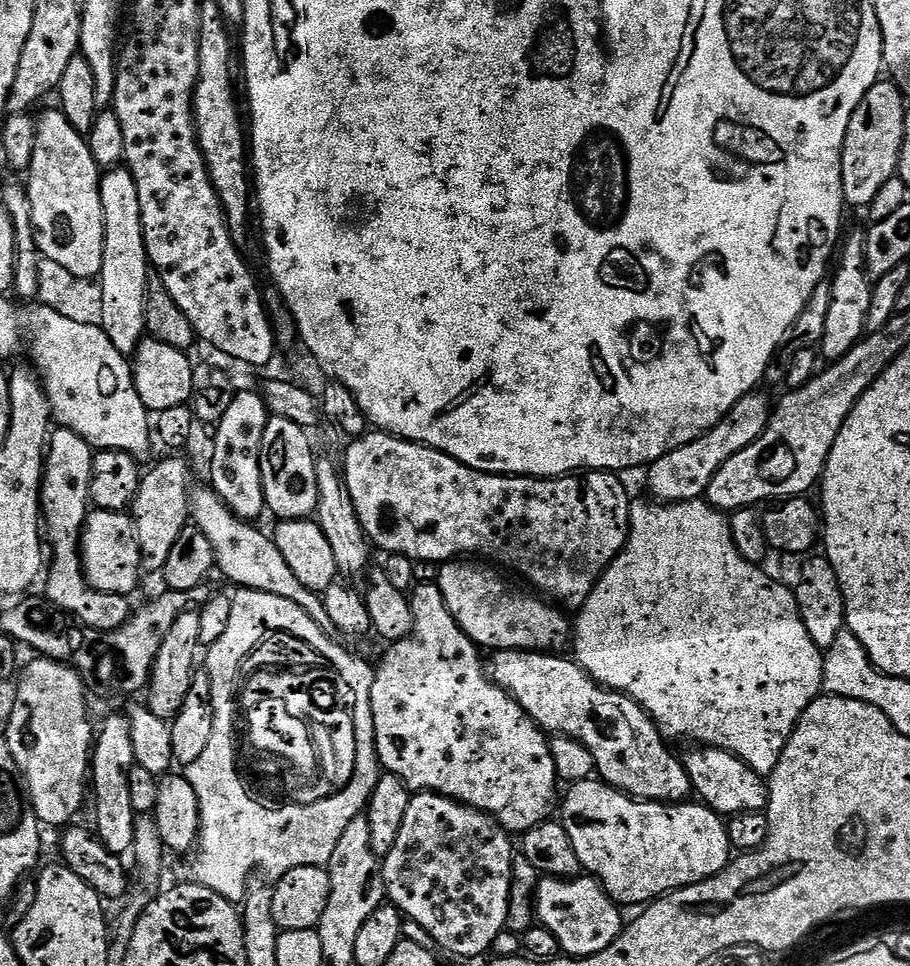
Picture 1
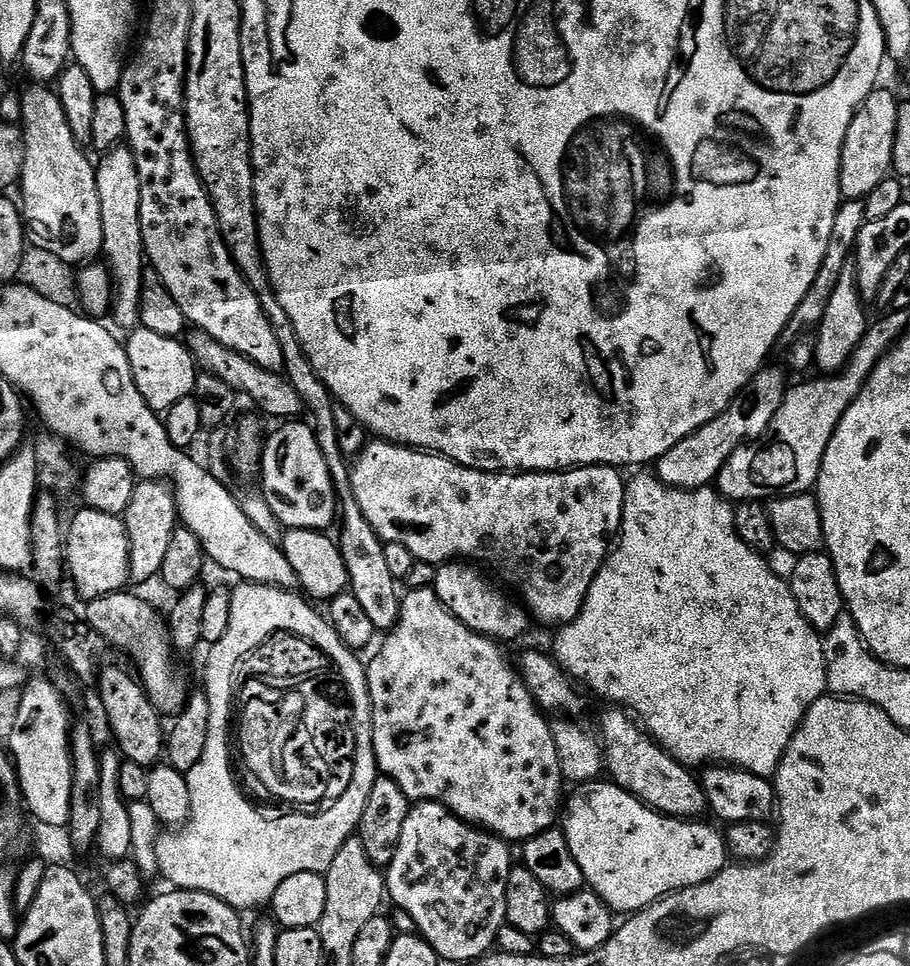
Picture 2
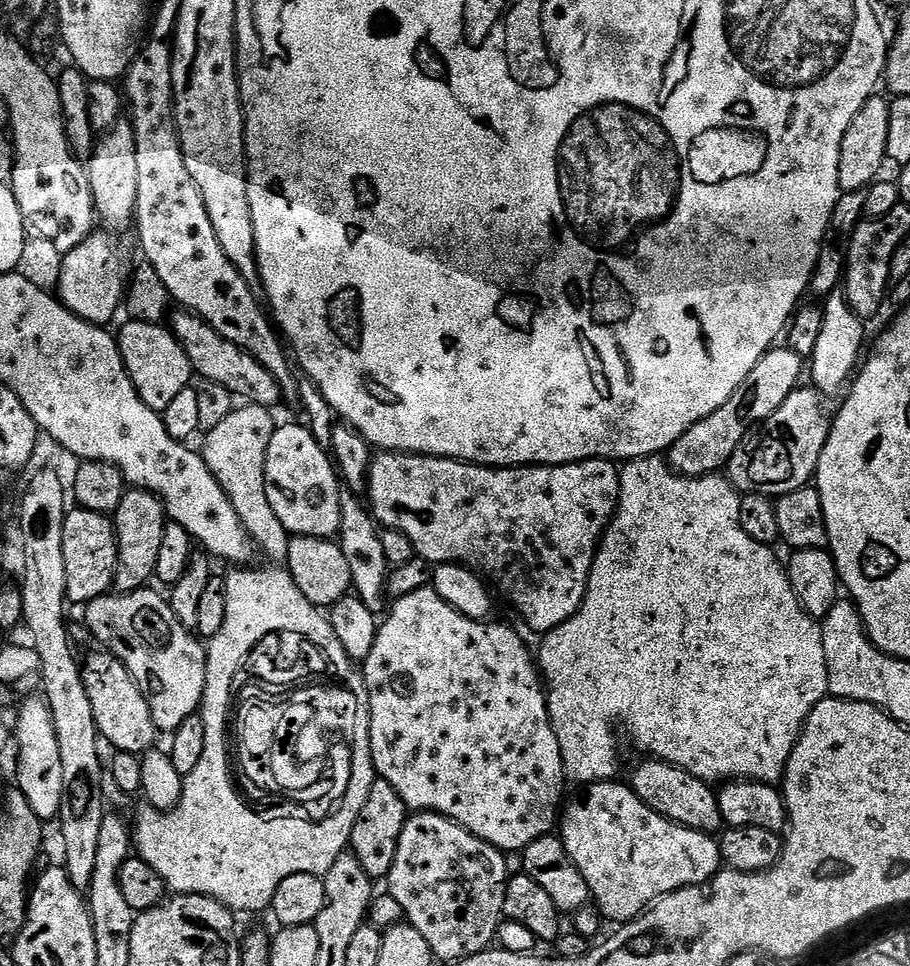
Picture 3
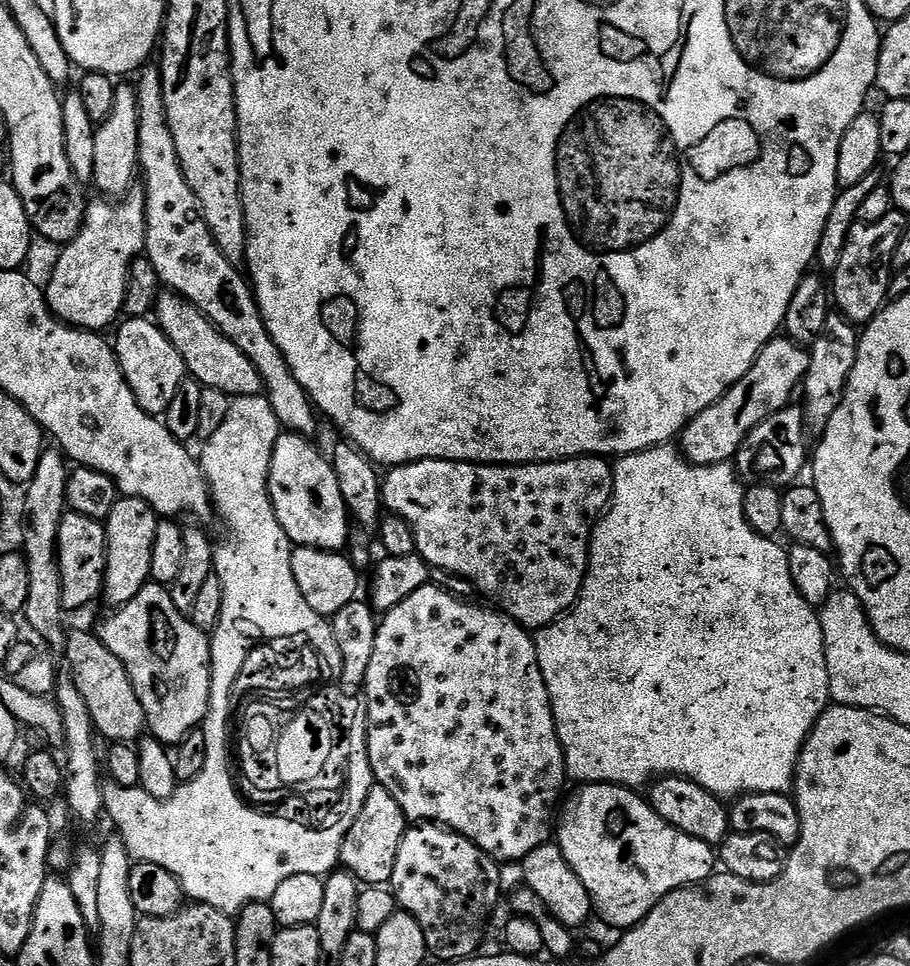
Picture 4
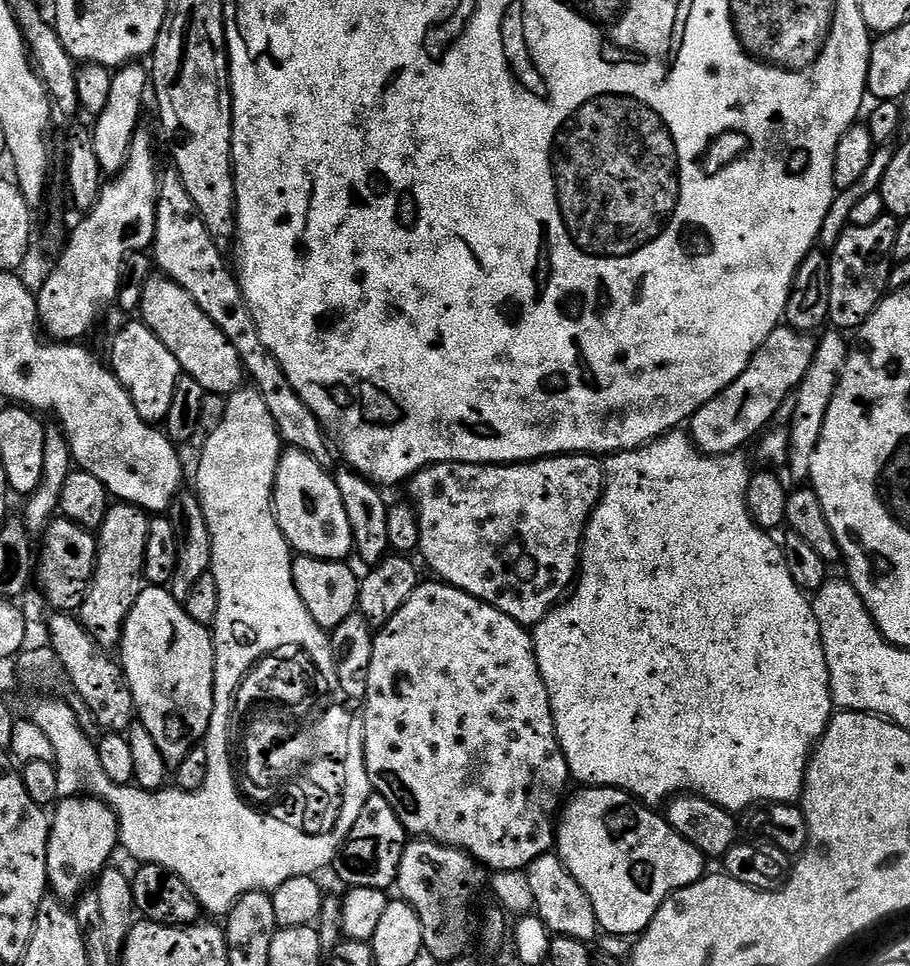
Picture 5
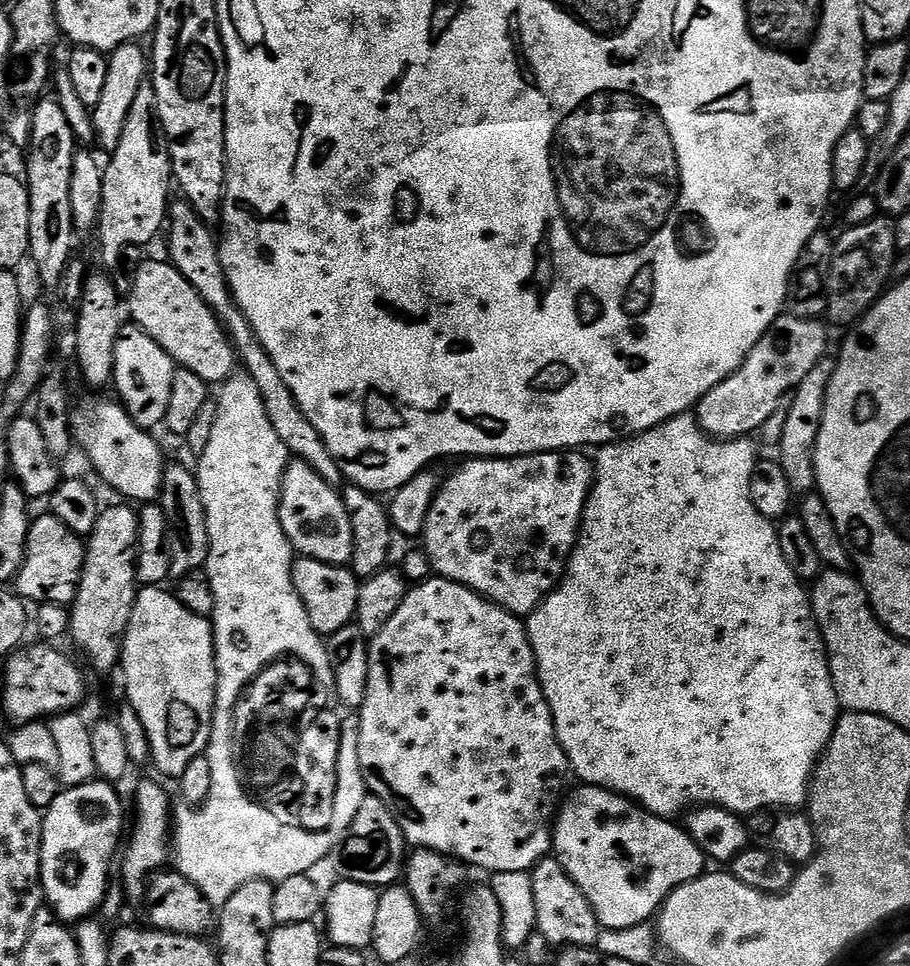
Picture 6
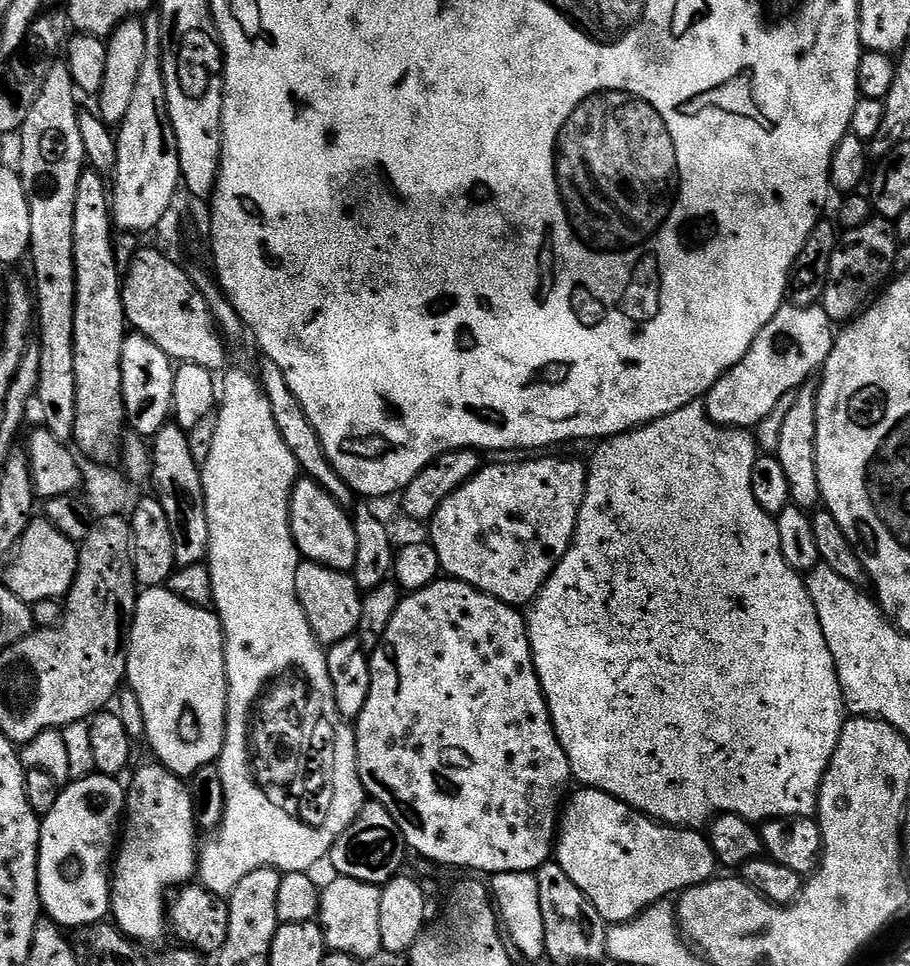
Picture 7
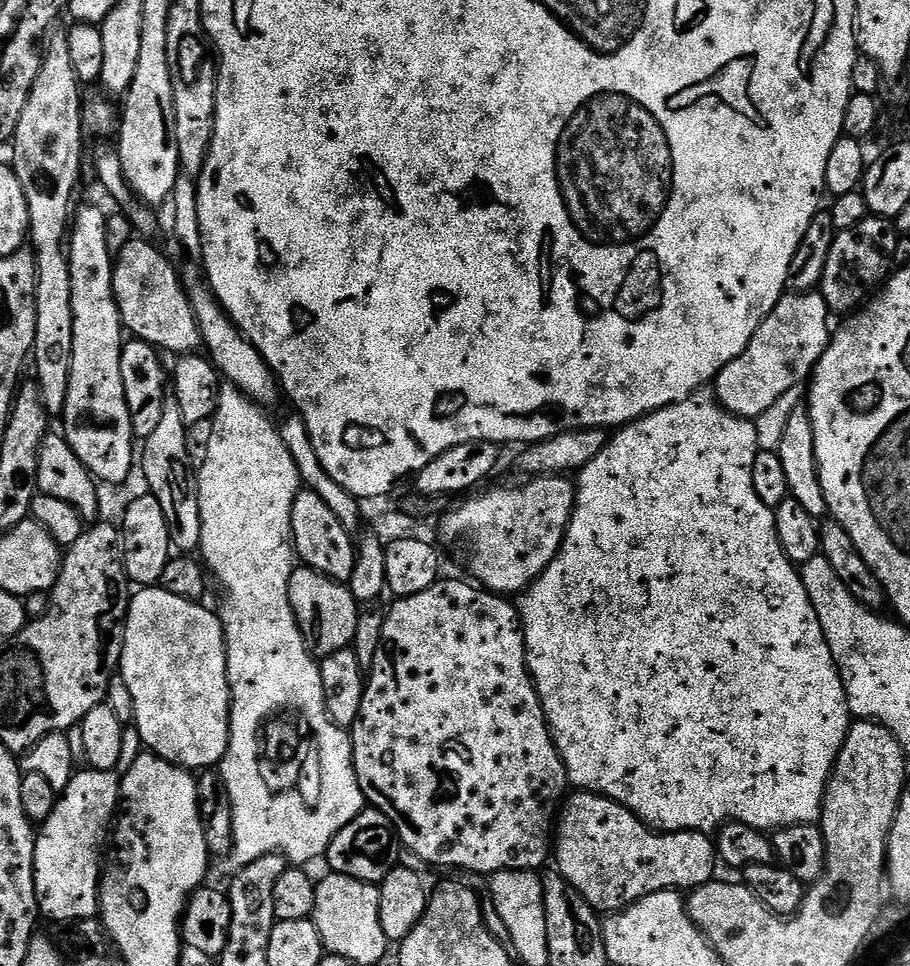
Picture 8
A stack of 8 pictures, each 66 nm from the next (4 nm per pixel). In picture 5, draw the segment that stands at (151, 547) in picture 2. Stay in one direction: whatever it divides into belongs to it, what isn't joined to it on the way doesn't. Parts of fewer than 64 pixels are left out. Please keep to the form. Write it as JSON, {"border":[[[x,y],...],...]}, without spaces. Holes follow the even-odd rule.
{"border":[[[116,502],[109,507],[98,530],[96,569],[92,572],[84,604],[78,609],[78,619],[101,649],[115,649],[119,645],[120,634],[128,622],[128,612],[146,587],[144,559],[149,519],[149,513],[136,504]]]}

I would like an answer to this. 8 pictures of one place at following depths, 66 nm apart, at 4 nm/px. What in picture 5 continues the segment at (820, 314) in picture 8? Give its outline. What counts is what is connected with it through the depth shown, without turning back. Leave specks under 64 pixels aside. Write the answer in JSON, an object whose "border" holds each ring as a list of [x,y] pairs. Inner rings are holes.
{"border":[[[787,326],[775,328],[762,347],[752,355],[752,361],[746,366],[744,373],[729,388],[710,398],[706,406],[702,406],[692,415],[690,421],[692,443],[705,454],[732,454],[740,450],[747,440],[755,441],[773,423],[775,412],[782,405],[786,394],[796,390],[800,385],[806,370],[810,370],[810,362],[815,353],[816,340],[809,333],[797,332],[795,328]]]}

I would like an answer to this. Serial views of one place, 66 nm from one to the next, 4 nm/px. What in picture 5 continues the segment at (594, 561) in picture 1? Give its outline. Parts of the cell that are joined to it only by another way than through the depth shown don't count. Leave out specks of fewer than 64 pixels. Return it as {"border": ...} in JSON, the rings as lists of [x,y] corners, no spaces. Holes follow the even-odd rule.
{"border":[[[565,454],[562,456],[549,456],[543,460],[533,460],[522,464],[434,464],[431,468],[424,468],[417,472],[410,481],[412,487],[411,503],[416,510],[416,521],[418,522],[418,530],[420,531],[420,543],[418,545],[419,555],[424,555],[424,560],[437,572],[439,579],[445,584],[452,585],[453,588],[462,590],[466,594],[470,594],[474,598],[478,598],[482,602],[486,602],[490,606],[494,606],[498,610],[502,610],[502,614],[506,614],[510,618],[514,618],[514,622],[525,626],[535,626],[538,622],[542,622],[542,618],[546,618],[546,614],[551,612],[557,604],[561,603],[569,595],[570,589],[575,585],[576,577],[580,571],[580,543],[584,540],[584,526],[588,519],[592,516],[592,511],[598,506],[600,496],[604,492],[604,466],[603,463],[595,455],[592,454]]]}

